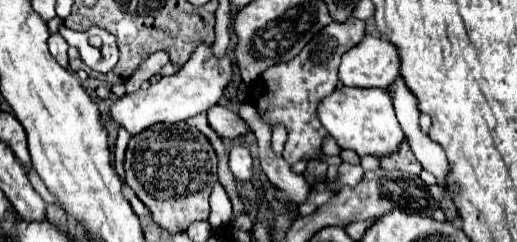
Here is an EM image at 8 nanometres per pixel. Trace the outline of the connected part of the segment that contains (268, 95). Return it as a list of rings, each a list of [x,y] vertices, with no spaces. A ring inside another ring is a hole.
[[[361,20],[347,22],[345,26],[331,22],[317,36],[313,36],[291,62],[271,66],[249,88],[249,102],[257,108],[261,120],[269,126],[285,126],[287,142],[283,158],[289,164],[295,164],[299,160],[321,160],[321,144],[327,136],[327,130],[317,118],[317,106],[325,96],[329,96],[337,88],[337,68],[341,56],[349,48],[357,46],[363,36],[365,22]]]

